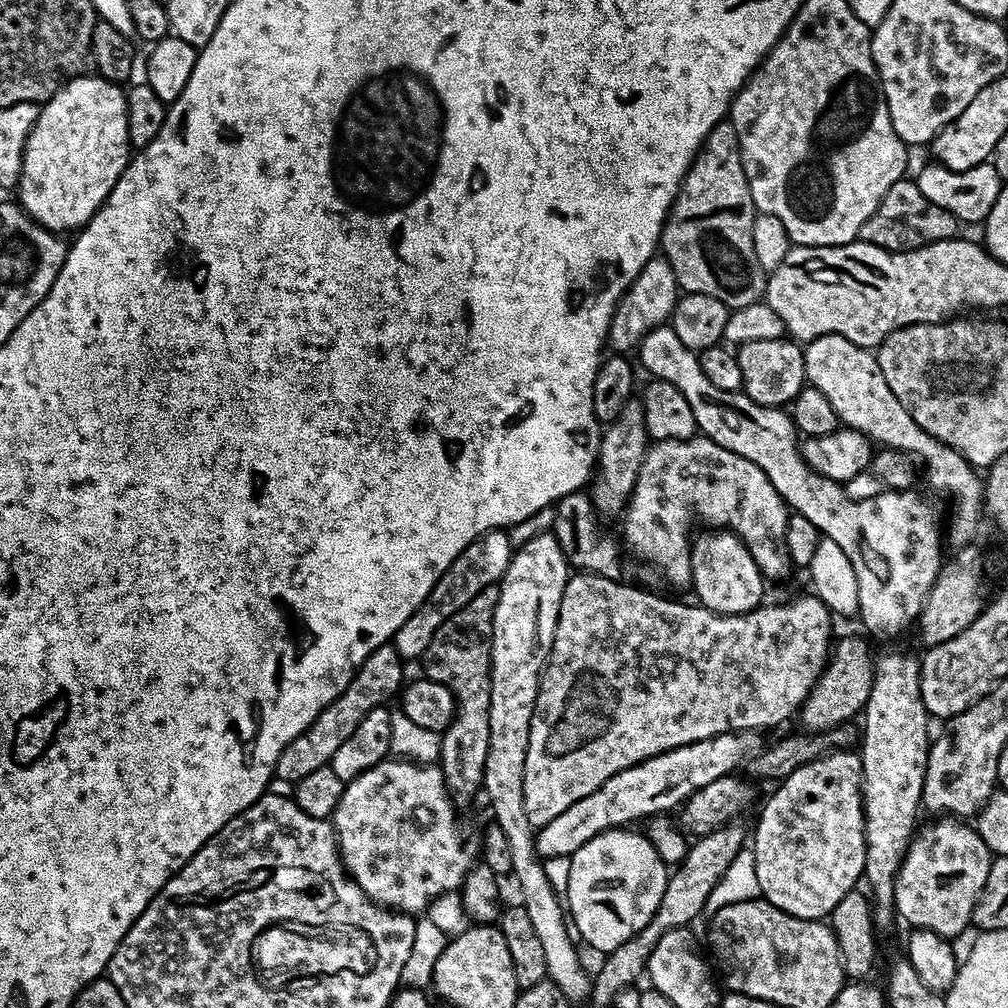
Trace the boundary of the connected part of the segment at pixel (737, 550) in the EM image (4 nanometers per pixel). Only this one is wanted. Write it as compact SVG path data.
M712 530L709 536L700 536L691 541L692 583L691 591L696 591L695 599L703 607L722 616L743 616L761 607L766 577L760 573L750 550L740 537L727 530Z

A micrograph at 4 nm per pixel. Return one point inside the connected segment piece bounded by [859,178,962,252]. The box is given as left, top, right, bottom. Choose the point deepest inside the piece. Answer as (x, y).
(905, 220)

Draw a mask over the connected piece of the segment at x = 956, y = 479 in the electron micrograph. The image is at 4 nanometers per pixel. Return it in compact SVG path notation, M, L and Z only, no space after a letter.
M819 336L813 340L807 341L803 345L804 349L804 379L809 385L818 390L822 390L822 394L826 394L826 399L830 401L830 406L834 406L834 414L838 414L841 425L845 428L853 428L862 433L863 436L868 437L869 440L875 442L877 445L885 448L897 448L903 452L908 453L909 456L915 458L922 465L922 476L928 479L928 484L936 492L941 492L944 496L949 496L952 499L952 513L946 516L946 540L953 544L953 549L959 550L961 548L967 548L977 543L976 539L980 536L980 516L982 520L982 513L984 512L984 482L981 473L977 469L973 468L968 463L966 458L962 458L962 454L958 454L950 446L943 444L941 440L935 440L930 434L926 434L918 426L918 422L914 422L914 418L910 418L910 414L906 410L906 406L902 406L902 402L898 402L898 398L894 398L894 390L890 390L890 386L886 386L886 378L882 378L882 370L878 366L875 355L869 349L860 348L854 342L850 342L846 338L841 336Z

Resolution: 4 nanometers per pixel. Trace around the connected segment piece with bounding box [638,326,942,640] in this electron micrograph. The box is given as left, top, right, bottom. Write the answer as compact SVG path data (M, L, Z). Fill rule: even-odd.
M671 326L650 330L640 342L638 355L639 367L644 367L651 379L670 382L670 386L682 390L682 398L686 398L696 427L703 435L754 462L795 515L809 520L821 537L838 542L854 568L858 619L864 623L863 631L869 637L888 640L902 635L919 621L924 599L942 567L942 516L926 497L919 496L916 490L885 490L874 498L850 498L841 481L818 474L804 461L796 424L783 407L771 408L754 402L743 390L718 390L706 378L699 355L682 346Z

